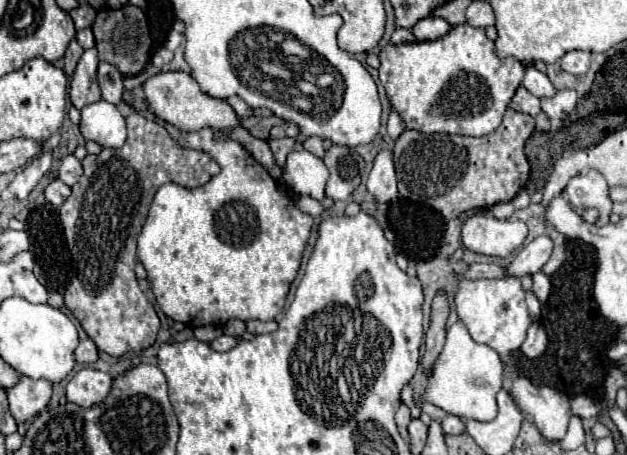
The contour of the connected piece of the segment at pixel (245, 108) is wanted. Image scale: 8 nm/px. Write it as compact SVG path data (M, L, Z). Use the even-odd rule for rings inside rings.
M229 97L227 101L229 101L229 105L237 111L237 115L239 115L241 119L247 119L247 117L253 115L253 109L251 109L243 99L239 99L239 97Z

